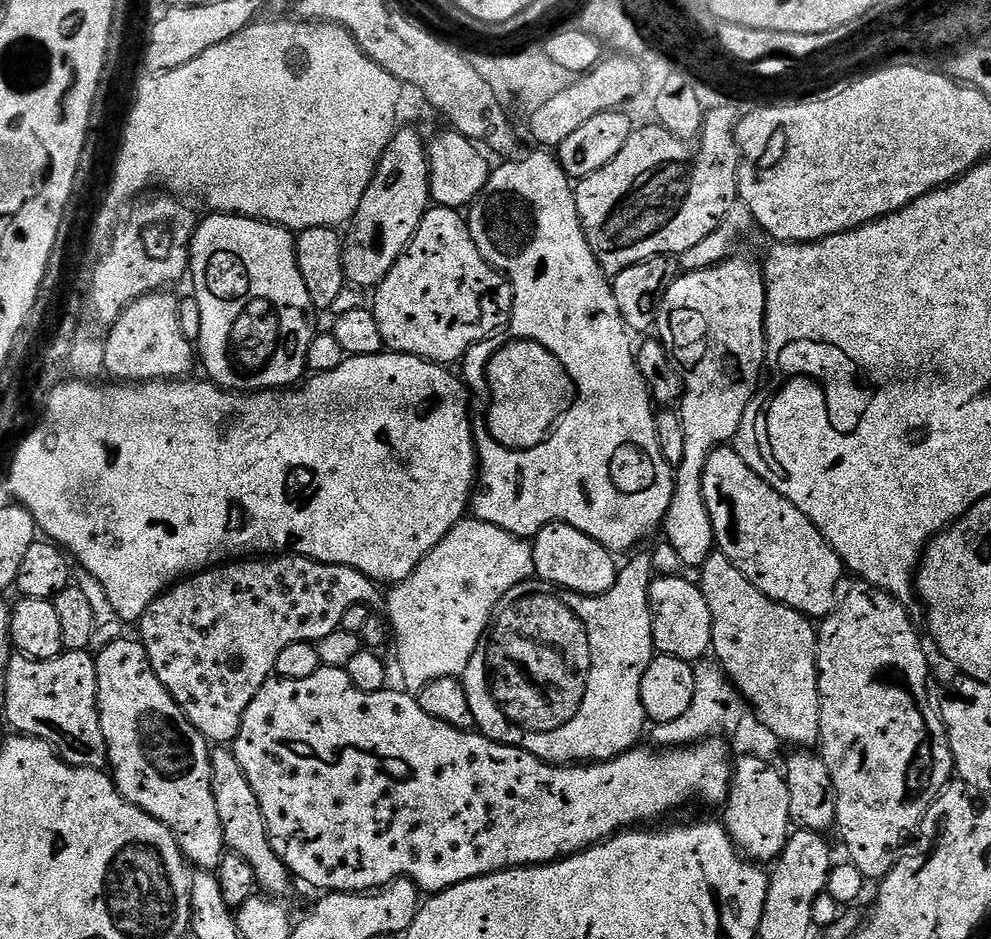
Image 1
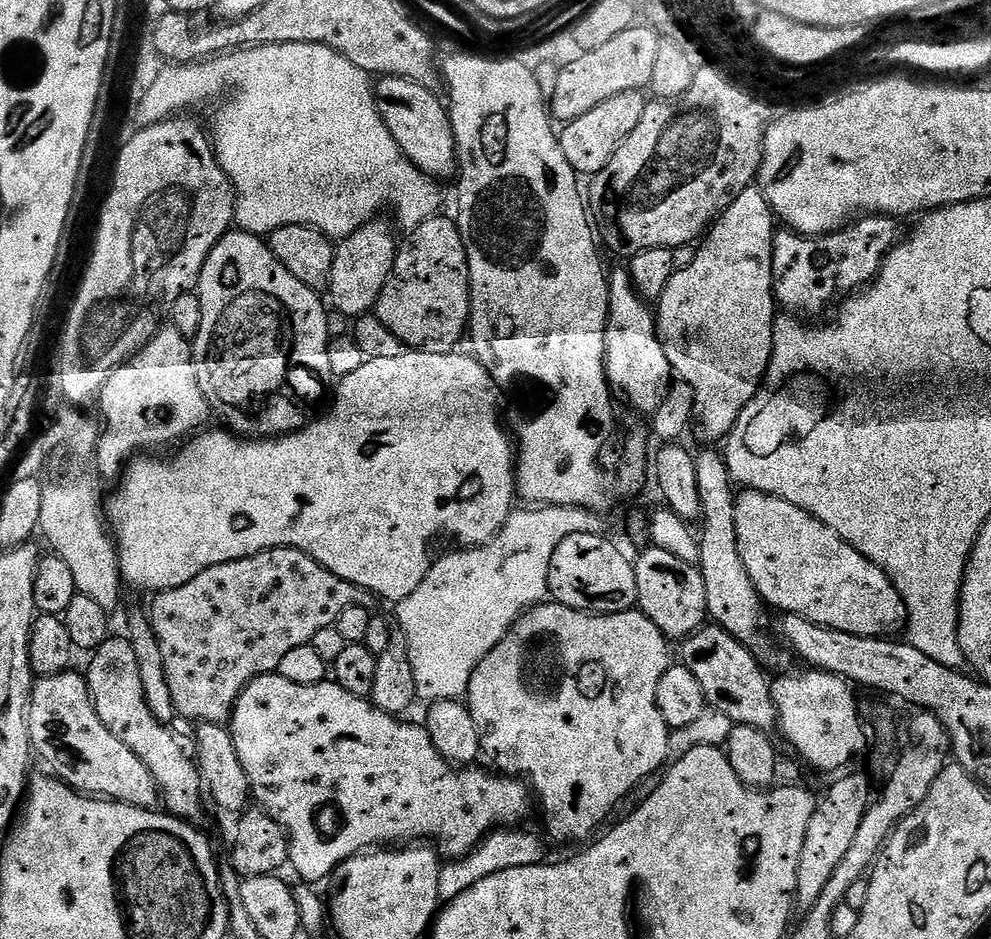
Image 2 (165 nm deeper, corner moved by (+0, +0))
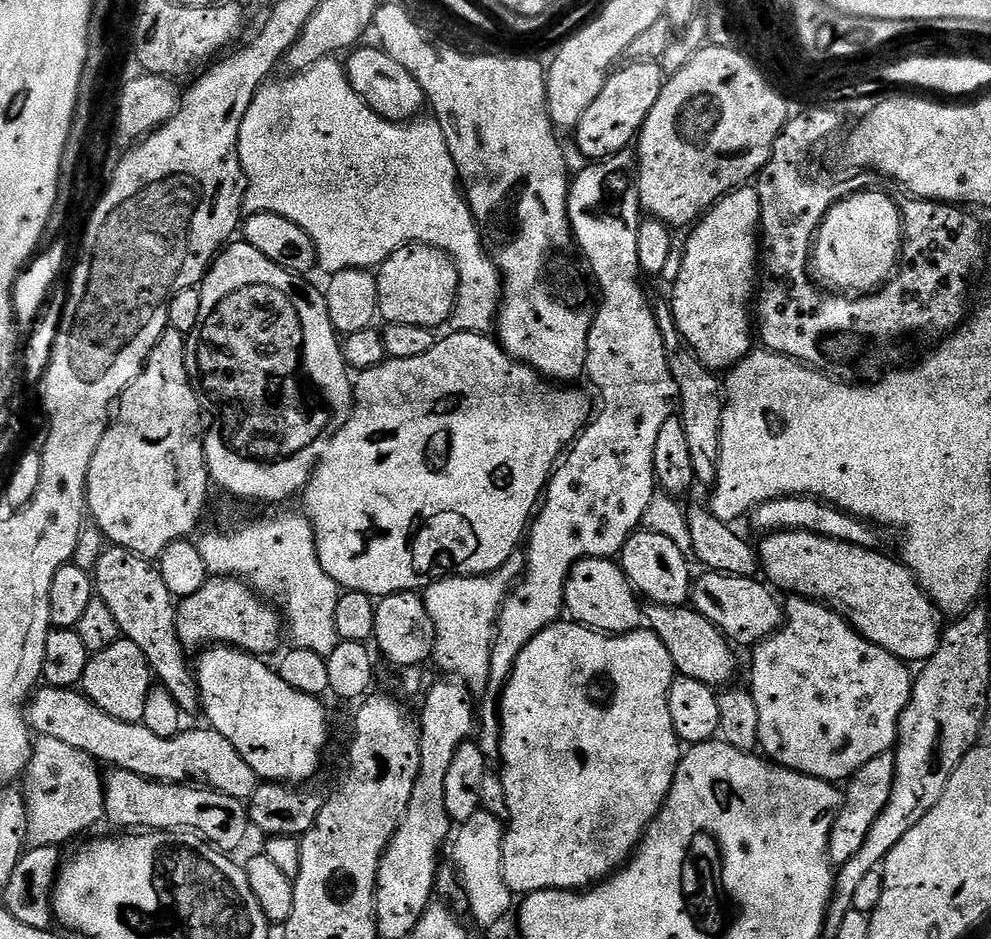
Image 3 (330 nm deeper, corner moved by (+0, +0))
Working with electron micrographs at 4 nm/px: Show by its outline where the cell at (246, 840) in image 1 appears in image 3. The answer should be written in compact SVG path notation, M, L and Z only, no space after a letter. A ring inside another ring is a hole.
M115 546L105 547L104 553L98 558L94 569L94 592L102 602L106 602L110 614L118 621L120 635L123 639L134 642L142 654L146 654L146 662L152 667L153 677L164 687L166 691L178 702L181 713L201 711L200 687L196 685L196 678L193 669L190 667L190 660L186 655L186 649L180 643L178 630L176 629L176 606L177 601L172 595L172 591L166 586L162 578L159 567L153 561L142 558L125 548Z

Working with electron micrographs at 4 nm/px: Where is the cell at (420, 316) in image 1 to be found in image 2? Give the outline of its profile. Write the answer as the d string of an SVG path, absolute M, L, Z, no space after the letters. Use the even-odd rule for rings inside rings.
M437 214L422 222L422 226L411 229L399 245L396 261L392 267L392 276L380 291L380 297L374 309L374 315L412 350L422 352L450 352L457 347L460 339L465 339L466 329L472 314L472 291L468 277L468 255L462 242L460 227L455 219Z

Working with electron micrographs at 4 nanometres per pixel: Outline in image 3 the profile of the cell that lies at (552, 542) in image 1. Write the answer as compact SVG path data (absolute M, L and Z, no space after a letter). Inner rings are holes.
M612 558L578 561L568 575L564 587L564 603L567 615L572 615L569 617L575 623L583 624L585 628L595 628L597 632L605 634L634 632L642 624L641 601L619 563Z

